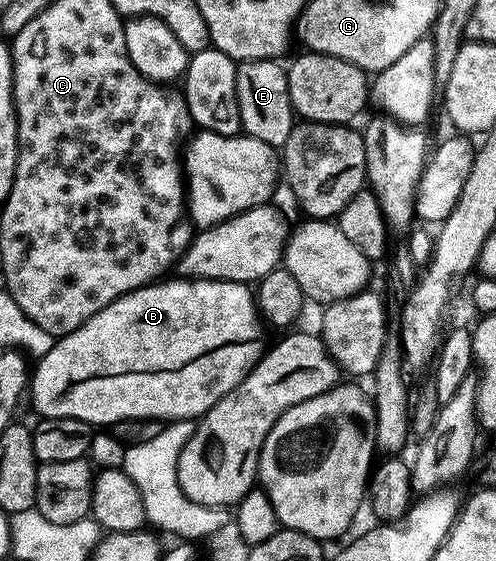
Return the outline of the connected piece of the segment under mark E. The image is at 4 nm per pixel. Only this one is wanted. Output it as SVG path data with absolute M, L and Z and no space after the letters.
M262 58L252 62L239 62L235 68L237 76L237 104L243 125L242 133L270 146L281 148L289 140L291 127L297 118L291 109L289 84L286 69L278 61Z

